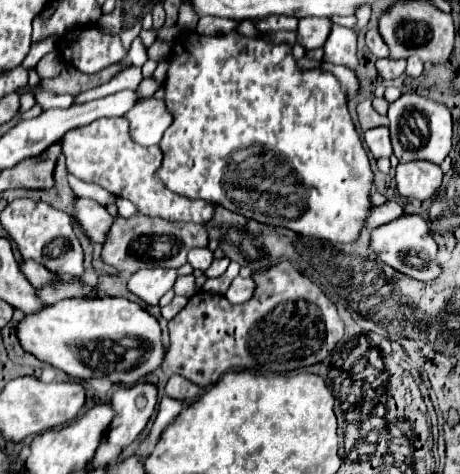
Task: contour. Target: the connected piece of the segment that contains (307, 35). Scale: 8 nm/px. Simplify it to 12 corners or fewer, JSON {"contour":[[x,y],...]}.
{"contour":[[302,18],[296,42],[306,50],[322,48],[332,22]]}

